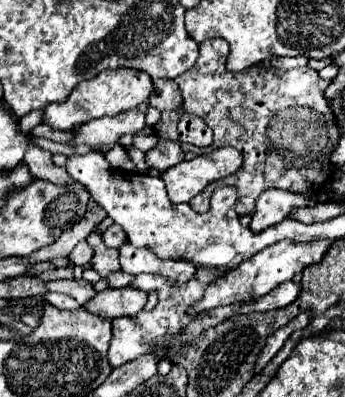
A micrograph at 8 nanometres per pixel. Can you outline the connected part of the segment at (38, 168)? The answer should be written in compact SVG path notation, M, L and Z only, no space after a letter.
M33 144L29 146L29 150L25 152L25 162L35 178L43 178L53 184L75 184L69 172L65 172L65 168L57 168L55 164L51 164L53 154L39 146L33 146Z

